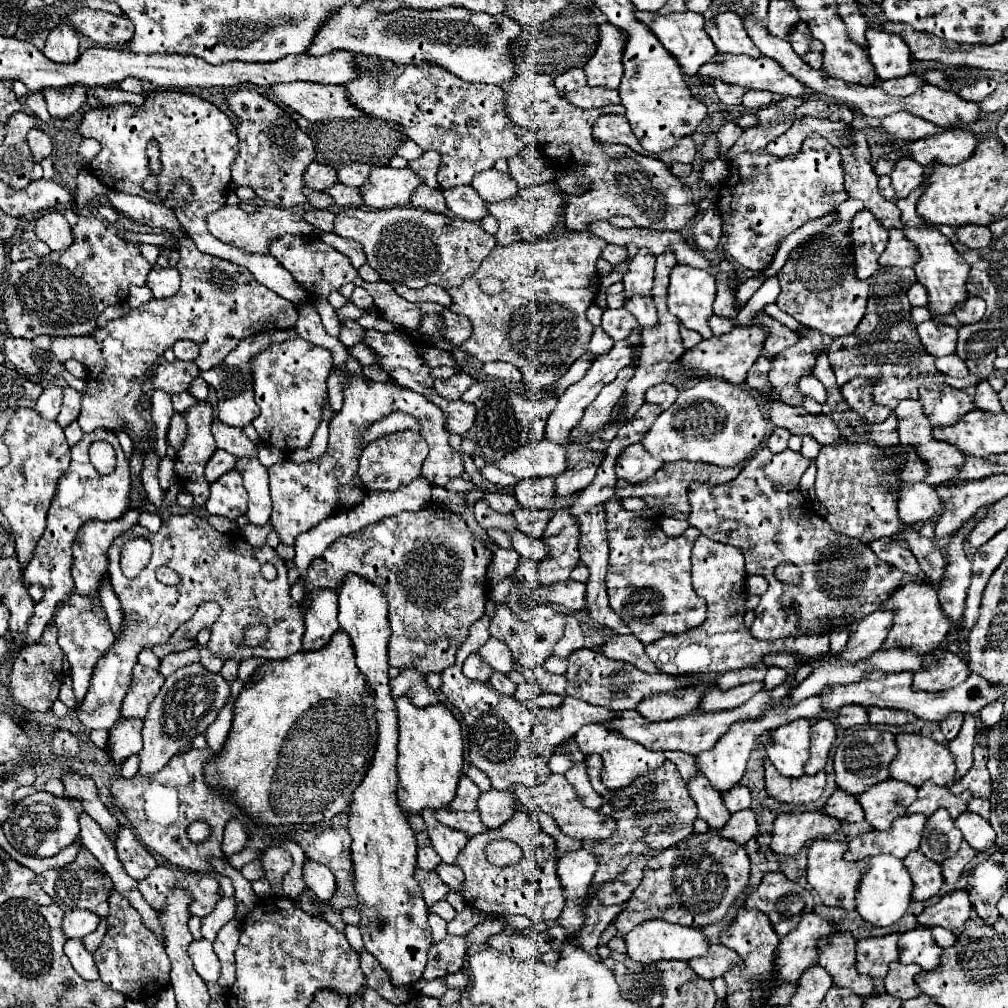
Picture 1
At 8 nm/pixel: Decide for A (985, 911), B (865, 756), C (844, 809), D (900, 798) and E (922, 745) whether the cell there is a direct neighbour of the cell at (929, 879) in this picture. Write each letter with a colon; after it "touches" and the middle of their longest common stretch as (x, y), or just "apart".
A: apart
B: apart
C: apart
D: apart
E: apart

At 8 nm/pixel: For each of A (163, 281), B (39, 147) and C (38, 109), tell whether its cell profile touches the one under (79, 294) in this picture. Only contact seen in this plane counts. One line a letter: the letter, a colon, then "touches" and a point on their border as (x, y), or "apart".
A: touches (147, 274)
B: apart
C: apart

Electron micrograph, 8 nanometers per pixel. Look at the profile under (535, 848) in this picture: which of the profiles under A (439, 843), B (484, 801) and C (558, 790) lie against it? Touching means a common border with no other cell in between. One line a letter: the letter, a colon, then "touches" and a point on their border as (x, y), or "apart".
A: touches (461, 850)
B: touches (503, 822)
C: touches (528, 811)

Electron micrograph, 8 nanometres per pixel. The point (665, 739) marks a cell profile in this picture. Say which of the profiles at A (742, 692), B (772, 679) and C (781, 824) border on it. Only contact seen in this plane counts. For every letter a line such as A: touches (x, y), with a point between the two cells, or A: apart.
A: touches (731, 708)
B: touches (773, 688)
C: apart

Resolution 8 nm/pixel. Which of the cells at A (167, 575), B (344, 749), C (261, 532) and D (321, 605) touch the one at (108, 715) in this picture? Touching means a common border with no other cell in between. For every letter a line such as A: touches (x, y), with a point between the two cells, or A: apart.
A: touches (172, 570)
B: touches (283, 658)
C: touches (249, 542)
D: touches (304, 631)

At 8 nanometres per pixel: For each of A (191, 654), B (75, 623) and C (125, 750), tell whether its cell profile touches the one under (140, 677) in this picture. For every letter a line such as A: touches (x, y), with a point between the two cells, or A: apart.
A: touches (161, 674)
B: apart
C: touches (132, 717)

